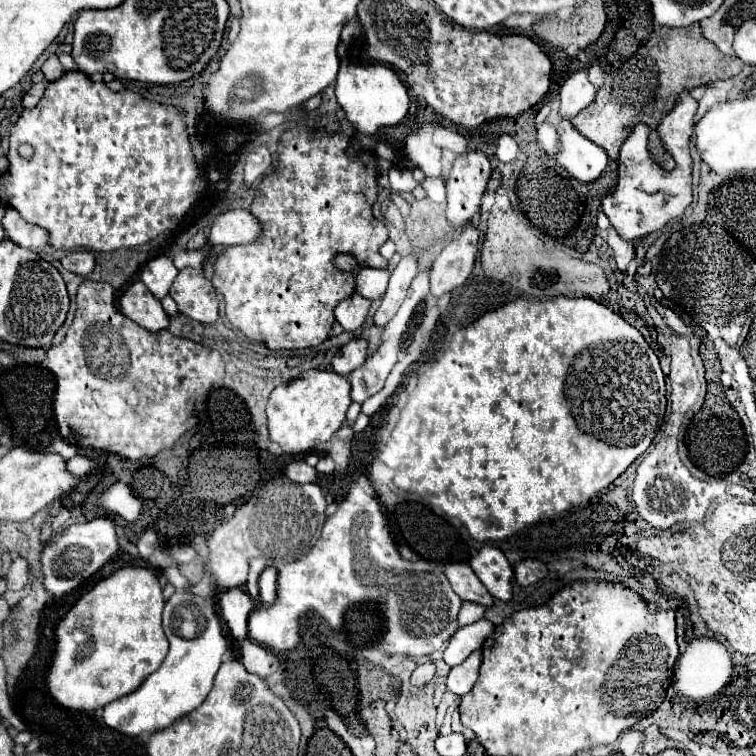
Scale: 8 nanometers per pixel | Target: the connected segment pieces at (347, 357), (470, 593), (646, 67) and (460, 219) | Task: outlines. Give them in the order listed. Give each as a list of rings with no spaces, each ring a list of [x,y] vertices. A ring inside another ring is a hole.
[[[352,338],[348,344],[344,344],[332,358],[332,370],[346,376],[358,366],[362,366],[368,358],[368,340],[364,338]]]
[[[446,562],[446,578],[450,580],[454,592],[462,600],[478,602],[482,606],[492,606],[494,598],[490,596],[486,586],[482,586],[478,576],[466,562]]]
[[[690,24],[688,27],[656,28],[650,38],[646,36],[632,36],[632,38],[622,38],[622,58],[610,58],[610,76],[606,76],[606,82],[602,88],[598,88],[596,100],[582,110],[572,124],[576,126],[578,132],[582,132],[586,138],[596,142],[608,152],[610,160],[618,158],[620,146],[624,138],[628,136],[630,128],[638,122],[660,122],[676,104],[676,98],[682,90],[691,90],[707,83],[721,79],[730,78],[740,72],[740,62],[734,58],[726,58],[710,40],[702,36],[700,24]]]
[[[470,150],[464,158],[456,158],[446,180],[448,190],[448,220],[462,228],[480,210],[480,198],[490,180],[492,166],[484,152]]]

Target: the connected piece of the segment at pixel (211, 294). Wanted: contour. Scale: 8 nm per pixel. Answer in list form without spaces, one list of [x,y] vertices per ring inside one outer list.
[[[184,268],[176,276],[170,296],[178,304],[178,312],[200,322],[212,324],[218,320],[218,298],[212,282],[194,268]]]

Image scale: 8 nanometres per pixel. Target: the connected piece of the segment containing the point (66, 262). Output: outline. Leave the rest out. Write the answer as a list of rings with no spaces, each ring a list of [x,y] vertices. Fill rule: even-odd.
[[[72,250],[62,260],[62,266],[78,276],[88,276],[94,270],[94,254],[90,250]]]

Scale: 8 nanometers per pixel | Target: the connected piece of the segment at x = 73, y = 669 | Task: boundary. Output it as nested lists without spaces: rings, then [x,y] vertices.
[[[120,568],[114,572],[114,576],[98,582],[72,606],[72,610],[58,624],[54,662],[46,676],[52,696],[66,708],[92,712],[120,696],[134,692],[142,680],[162,664],[168,652],[168,640],[162,630],[162,608],[162,586],[150,568]]]

